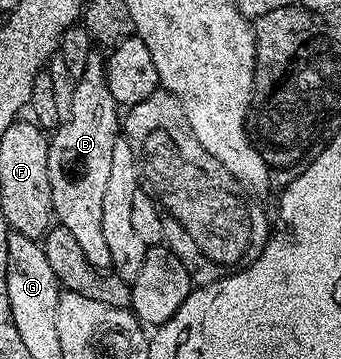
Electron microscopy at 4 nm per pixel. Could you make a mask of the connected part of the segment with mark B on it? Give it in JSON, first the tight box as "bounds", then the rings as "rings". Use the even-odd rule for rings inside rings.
{"bounds":[47,52,119,272],"rings":[[[97,52],[90,53],[86,57],[80,74],[74,81],[71,108],[49,138],[47,180],[51,186],[51,200],[56,221],[75,236],[76,243],[82,248],[83,255],[90,265],[105,272],[111,267],[111,254],[107,249],[107,239],[103,236],[103,191],[107,188],[107,179],[111,173],[111,148],[115,148],[115,140],[119,136],[119,114],[117,118],[119,105],[113,99],[111,88],[108,86],[106,63]]]}

